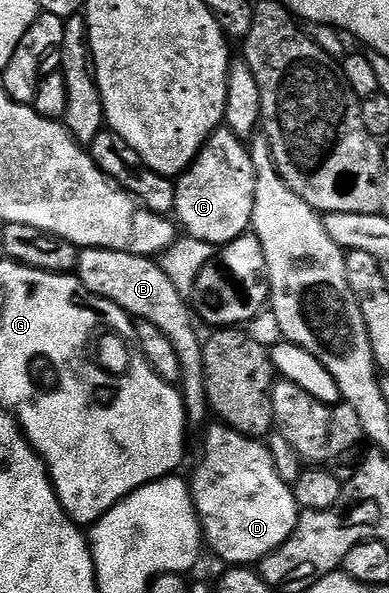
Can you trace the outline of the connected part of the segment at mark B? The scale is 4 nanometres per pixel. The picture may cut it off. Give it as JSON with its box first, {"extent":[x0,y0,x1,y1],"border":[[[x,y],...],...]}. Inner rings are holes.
{"extent":[76,248,211,427],"border":[[[82,248],[78,252],[78,268],[76,277],[82,281],[84,288],[104,300],[112,300],[116,305],[121,306],[131,319],[148,324],[156,324],[164,336],[168,336],[172,348],[176,348],[176,356],[180,356],[180,368],[182,369],[182,381],[180,383],[180,393],[182,403],[186,405],[186,421],[191,427],[207,425],[206,417],[211,417],[210,404],[206,400],[206,369],[204,368],[204,345],[203,335],[198,335],[198,330],[194,327],[196,314],[188,301],[187,295],[176,292],[176,284],[168,280],[168,276],[163,272],[161,265],[153,257],[141,254],[129,254],[119,250],[105,250],[104,248]]]}

